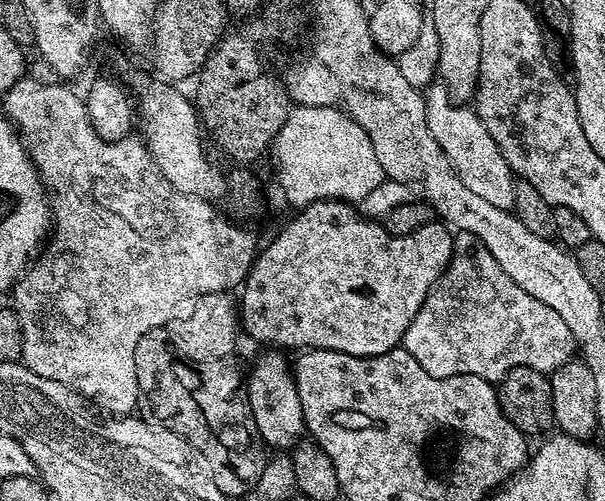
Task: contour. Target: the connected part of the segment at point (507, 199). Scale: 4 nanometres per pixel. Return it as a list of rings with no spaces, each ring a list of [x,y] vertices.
[[[440,82],[432,84],[425,97],[426,121],[432,130],[432,138],[440,142],[440,150],[444,150],[448,162],[452,162],[460,182],[464,182],[464,186],[468,186],[468,190],[473,190],[479,198],[484,198],[484,202],[492,202],[492,206],[497,208],[513,209],[516,177],[477,113],[471,107],[451,100]]]

